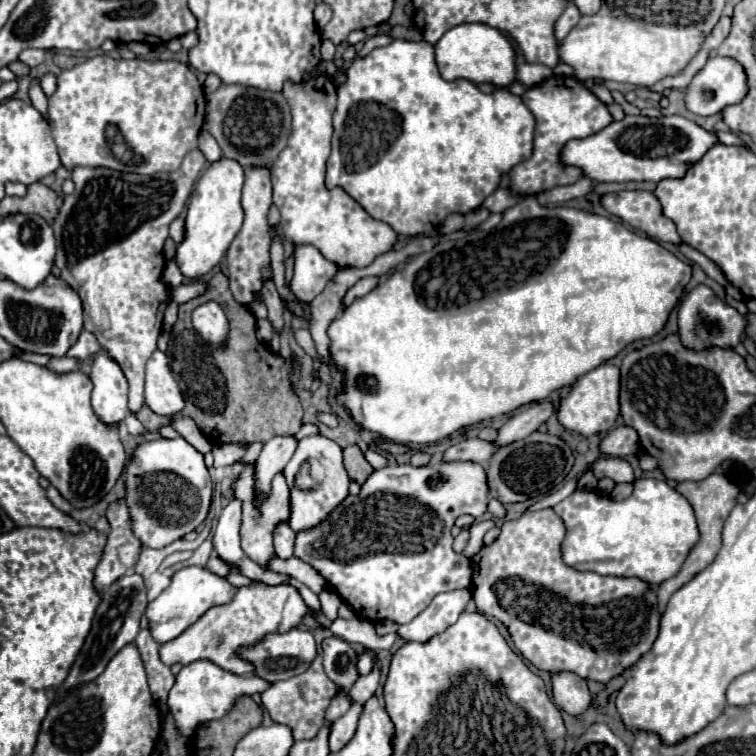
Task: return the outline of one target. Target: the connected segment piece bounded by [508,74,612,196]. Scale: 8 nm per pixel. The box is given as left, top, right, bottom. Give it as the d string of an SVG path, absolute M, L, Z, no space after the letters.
M554 74L546 80L542 80L536 86L530 86L522 102L528 106L528 110L536 118L536 136L534 136L534 152L528 160L516 164L508 176L510 176L510 192L518 196L538 194L556 186L574 184L582 178L582 170L576 166L566 166L560 160L560 152L568 140L574 138L586 138L602 128L606 128L612 122L612 114L608 112L608 106L600 102L592 90L588 90L580 80L574 76L560 76Z

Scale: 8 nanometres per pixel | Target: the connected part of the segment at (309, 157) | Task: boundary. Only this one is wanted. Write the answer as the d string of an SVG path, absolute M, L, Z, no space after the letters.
M316 76L302 82L286 82L282 88L292 112L292 130L286 148L272 164L274 206L280 210L280 230L294 246L312 244L340 268L368 266L376 256L392 250L396 232L374 220L342 188L328 190L324 184L326 160L330 156L332 114L336 110L336 84L330 76Z

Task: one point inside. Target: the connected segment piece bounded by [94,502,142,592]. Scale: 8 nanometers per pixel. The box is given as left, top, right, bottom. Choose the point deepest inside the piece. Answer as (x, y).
(122, 550)

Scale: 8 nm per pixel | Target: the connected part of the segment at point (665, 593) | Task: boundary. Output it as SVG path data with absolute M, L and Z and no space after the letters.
M712 474L708 476L706 480L700 480L700 482L680 482L676 486L676 490L692 504L694 508L694 514L696 514L696 520L698 520L698 530L700 530L700 540L696 542L696 546L690 550L690 554L686 556L680 572L668 580L664 580L660 586L658 586L658 614L662 616L670 596L682 588L688 580L692 580L692 576L696 576L700 570L704 570L714 558L716 558L716 552L720 550L720 528L724 526L724 520L728 518L728 512L734 508L736 504L736 496L740 494L740 490L722 474Z

